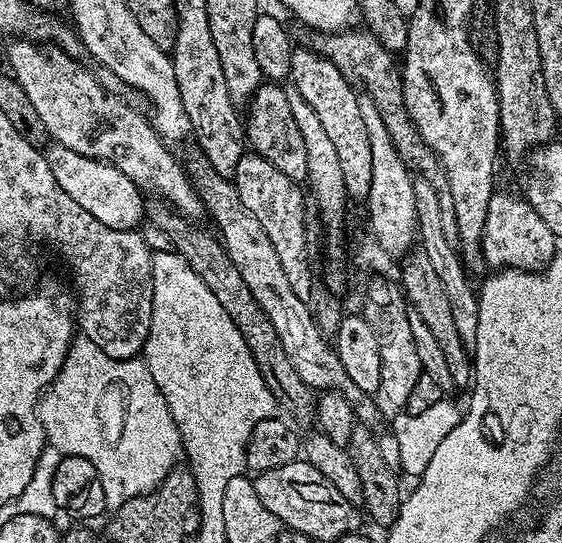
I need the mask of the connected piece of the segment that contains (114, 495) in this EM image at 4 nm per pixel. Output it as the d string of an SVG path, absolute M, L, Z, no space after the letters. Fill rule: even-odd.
M77 334L73 338L58 373L52 378L51 383L44 388L40 396L38 410L47 446L58 449L61 456L77 455L78 457L86 457L94 465L94 469L98 469L98 477L102 477L102 493L106 493L106 505L109 509L118 508L134 497L145 495L147 491L153 491L174 470L177 466L176 458L181 458L182 455L180 434L176 428L174 417L170 413L158 385L154 385L154 377L150 377L150 369L144 364L143 358L111 359L102 348L94 345L94 341L90 341L85 335Z

